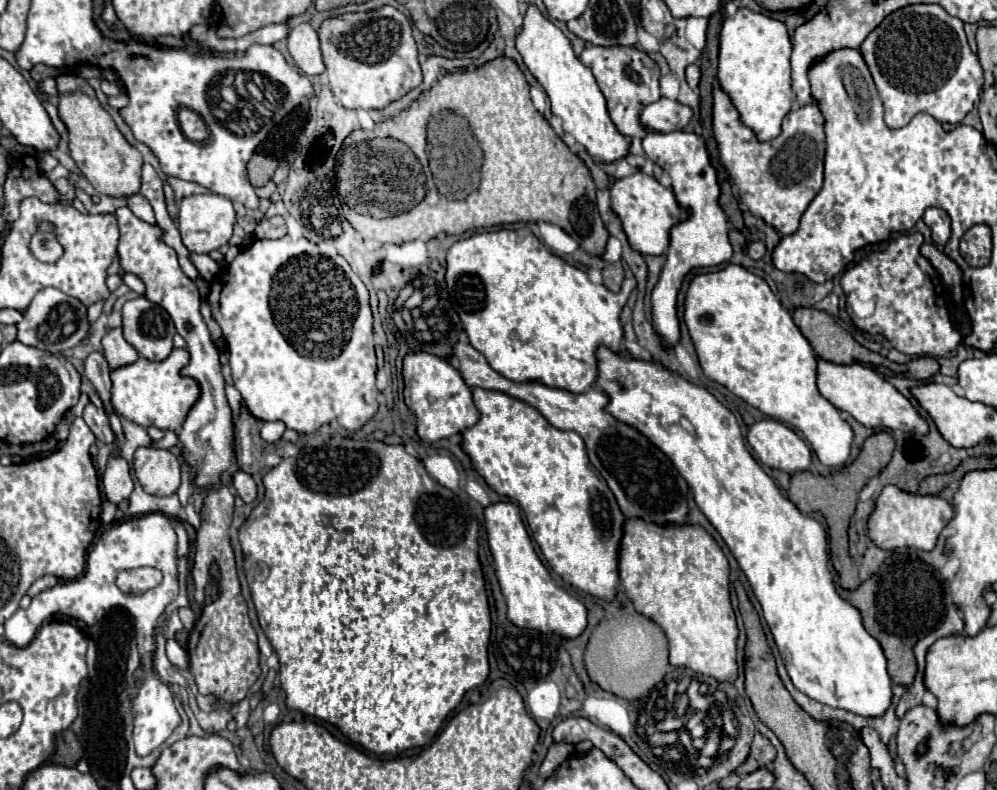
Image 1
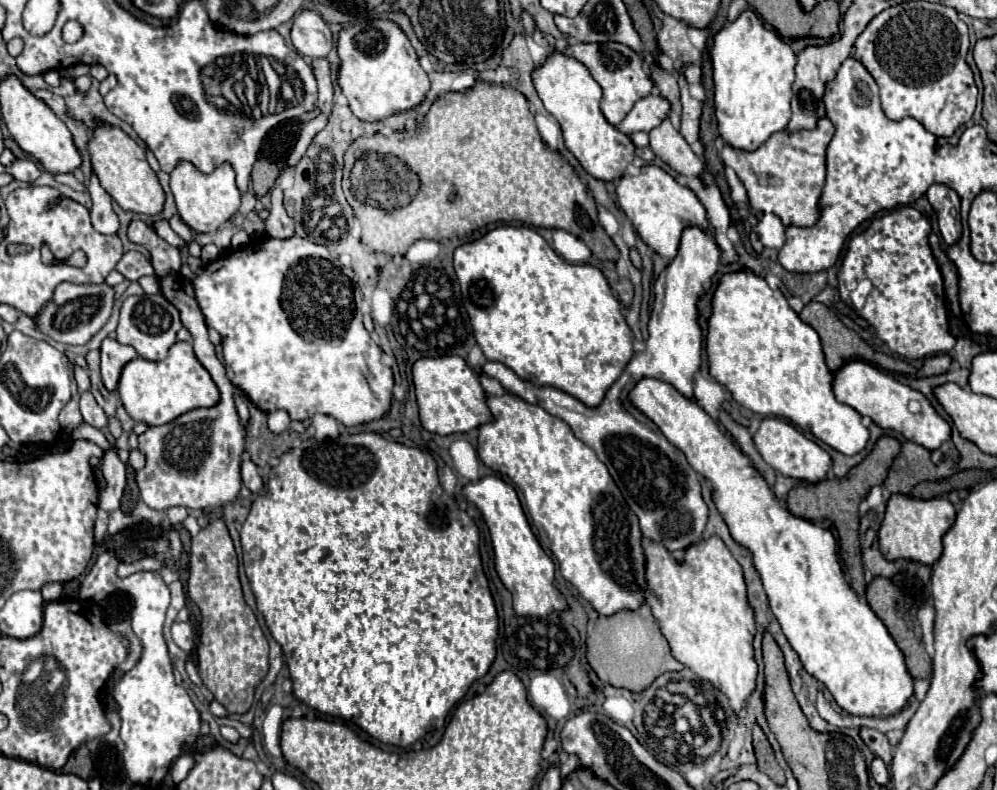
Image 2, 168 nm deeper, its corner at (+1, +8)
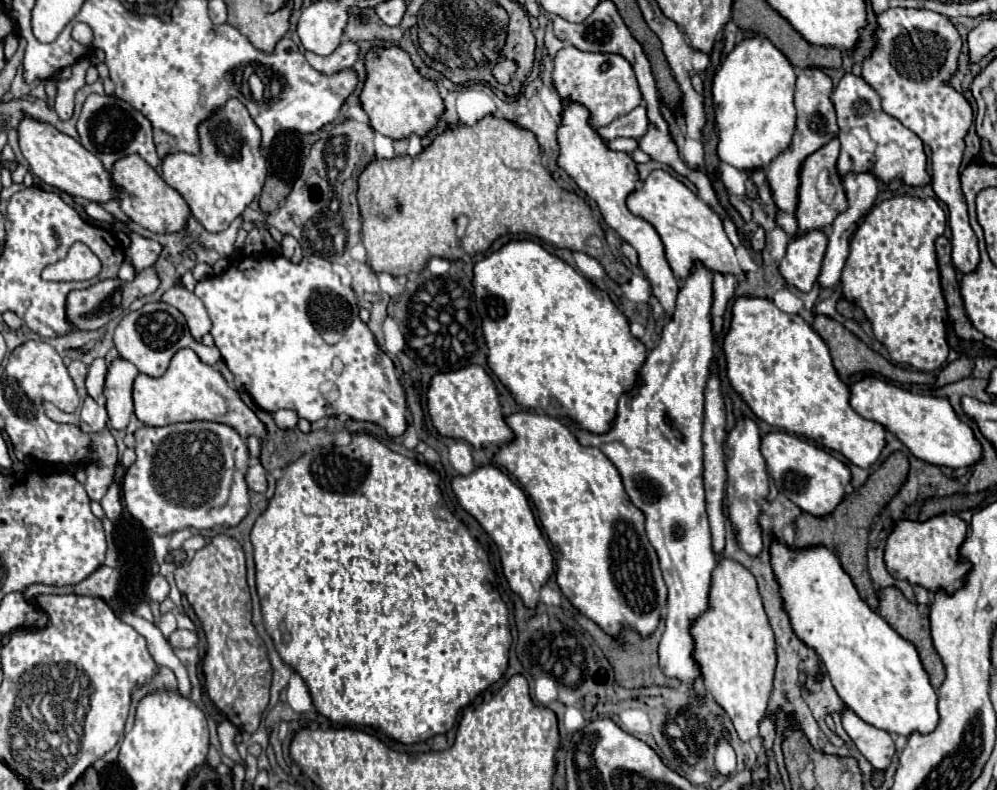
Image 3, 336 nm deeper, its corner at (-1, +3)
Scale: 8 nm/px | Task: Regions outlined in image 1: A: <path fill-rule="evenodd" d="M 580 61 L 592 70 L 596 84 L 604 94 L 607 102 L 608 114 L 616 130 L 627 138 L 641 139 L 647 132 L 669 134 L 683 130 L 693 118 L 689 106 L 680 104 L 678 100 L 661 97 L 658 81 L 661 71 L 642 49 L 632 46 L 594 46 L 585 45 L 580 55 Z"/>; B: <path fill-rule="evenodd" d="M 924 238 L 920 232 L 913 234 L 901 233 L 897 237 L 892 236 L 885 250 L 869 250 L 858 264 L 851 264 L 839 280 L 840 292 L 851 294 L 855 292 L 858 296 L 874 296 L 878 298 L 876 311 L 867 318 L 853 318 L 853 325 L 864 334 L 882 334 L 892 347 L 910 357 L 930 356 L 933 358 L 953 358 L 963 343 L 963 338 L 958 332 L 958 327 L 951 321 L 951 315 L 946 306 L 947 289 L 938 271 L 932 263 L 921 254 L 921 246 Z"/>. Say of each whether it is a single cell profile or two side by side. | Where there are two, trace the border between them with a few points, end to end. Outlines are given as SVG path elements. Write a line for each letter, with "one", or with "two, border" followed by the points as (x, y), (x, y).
A: two, border (661, 97), (648, 103), (639, 112), (639, 124), (646, 132)
B: one

